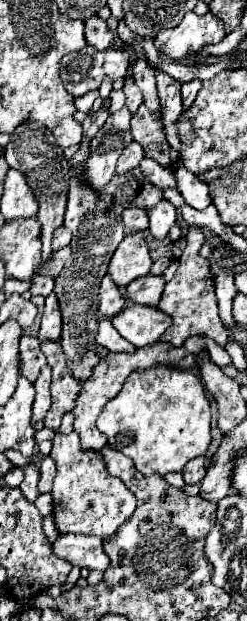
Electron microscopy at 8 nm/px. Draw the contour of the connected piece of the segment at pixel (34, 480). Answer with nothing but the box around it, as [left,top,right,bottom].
[19,465,40,503]

